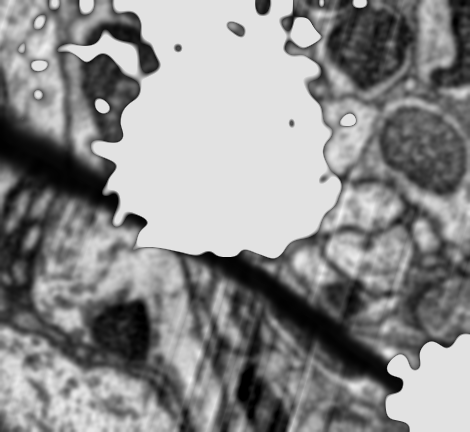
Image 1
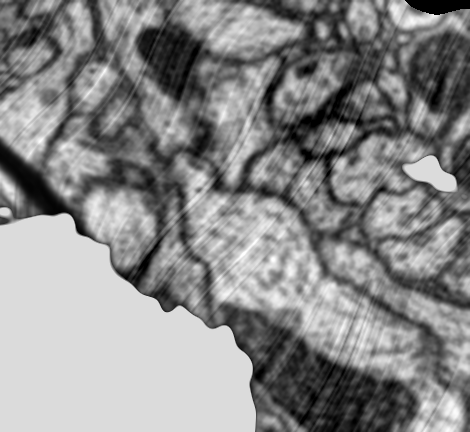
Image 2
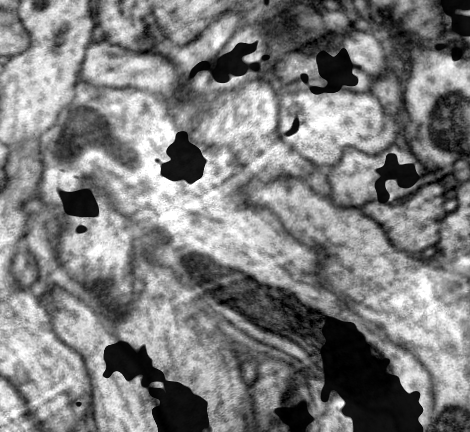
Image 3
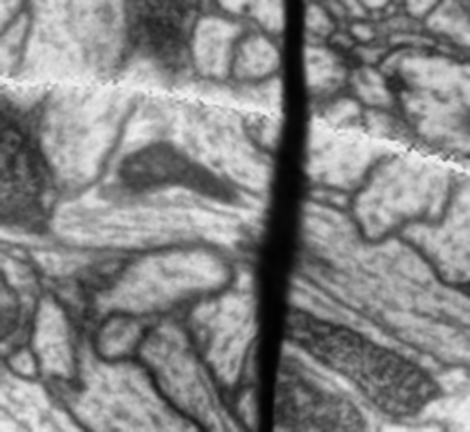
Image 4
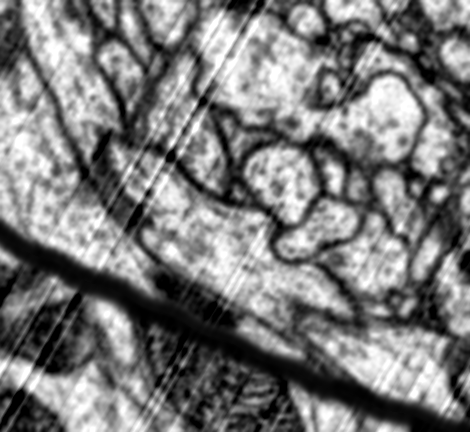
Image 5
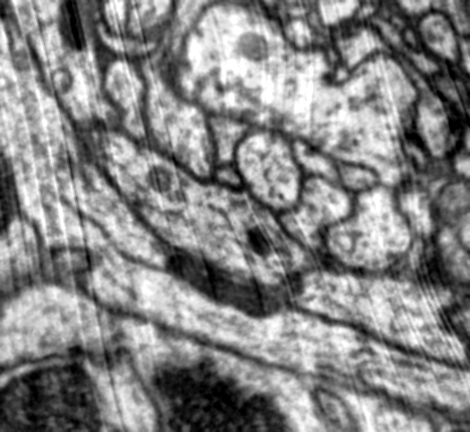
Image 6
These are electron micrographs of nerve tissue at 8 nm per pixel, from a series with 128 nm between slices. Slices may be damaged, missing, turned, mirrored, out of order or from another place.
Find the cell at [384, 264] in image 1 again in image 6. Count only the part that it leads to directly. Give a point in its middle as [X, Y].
[381, 238]

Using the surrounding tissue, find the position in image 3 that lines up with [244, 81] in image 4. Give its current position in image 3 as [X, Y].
[198, 48]

